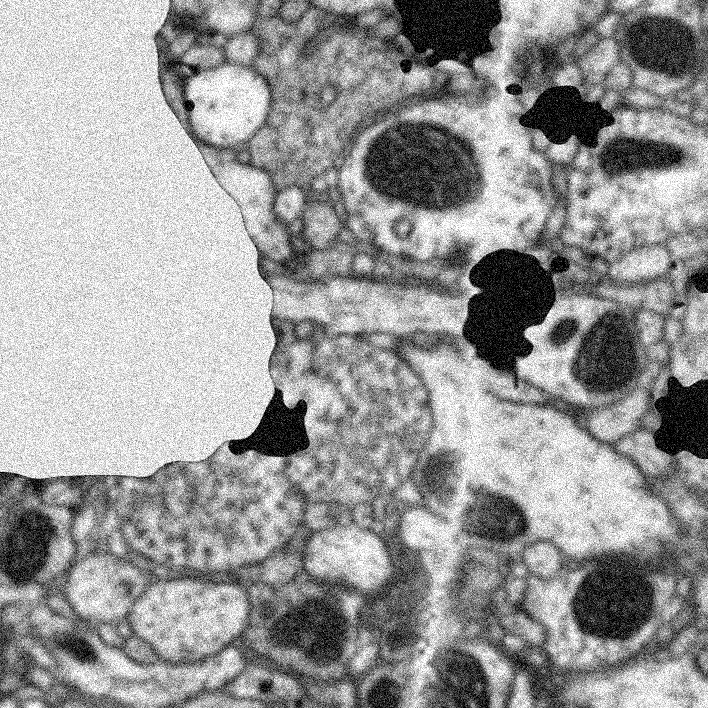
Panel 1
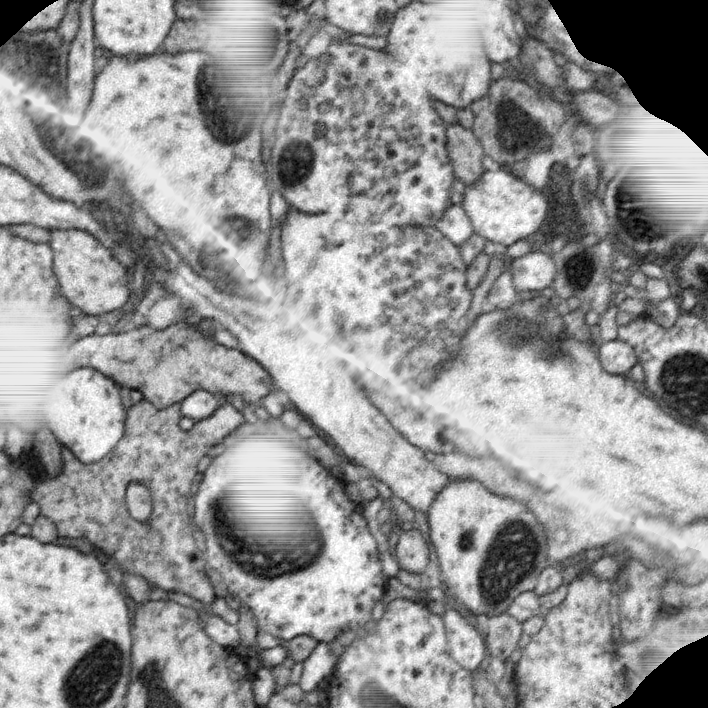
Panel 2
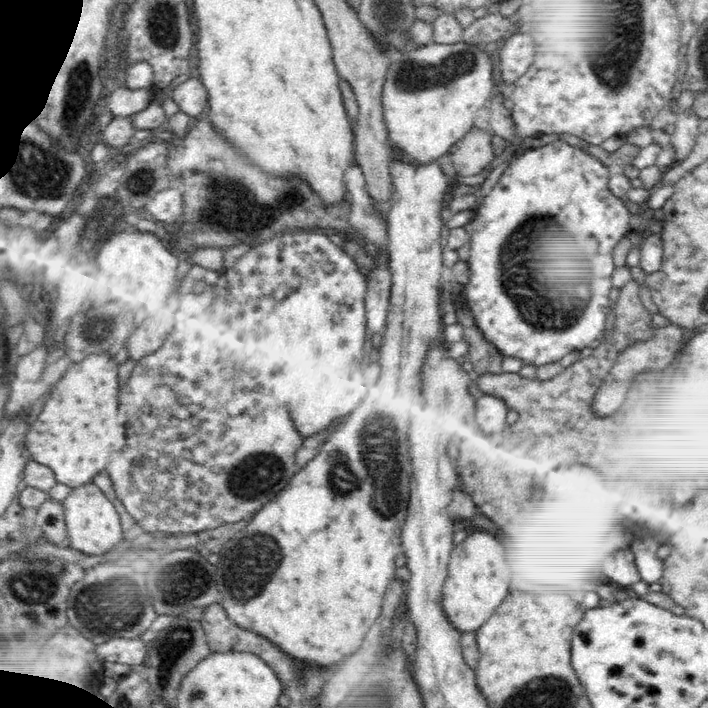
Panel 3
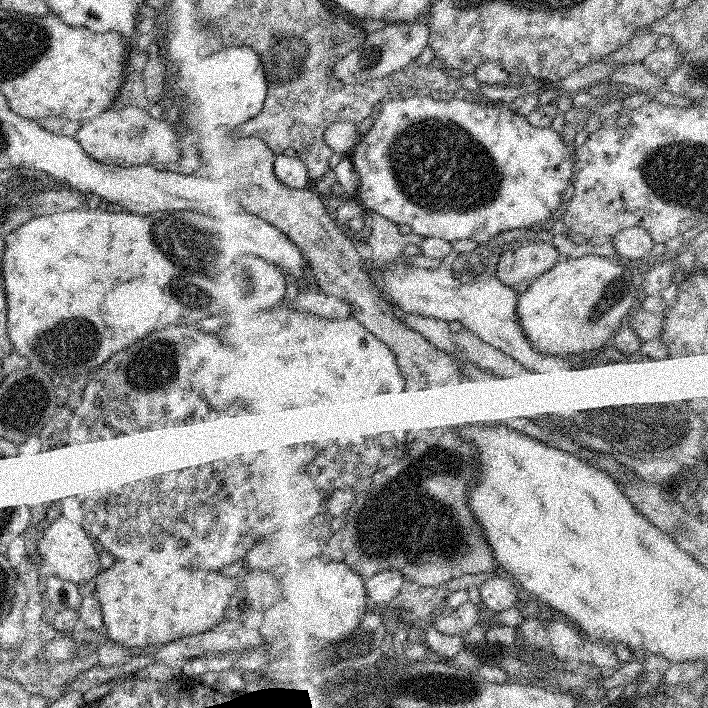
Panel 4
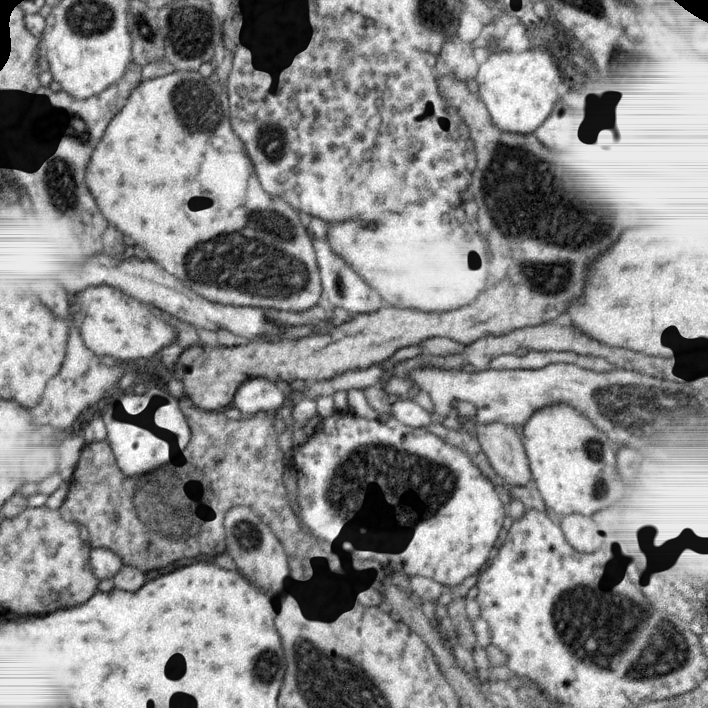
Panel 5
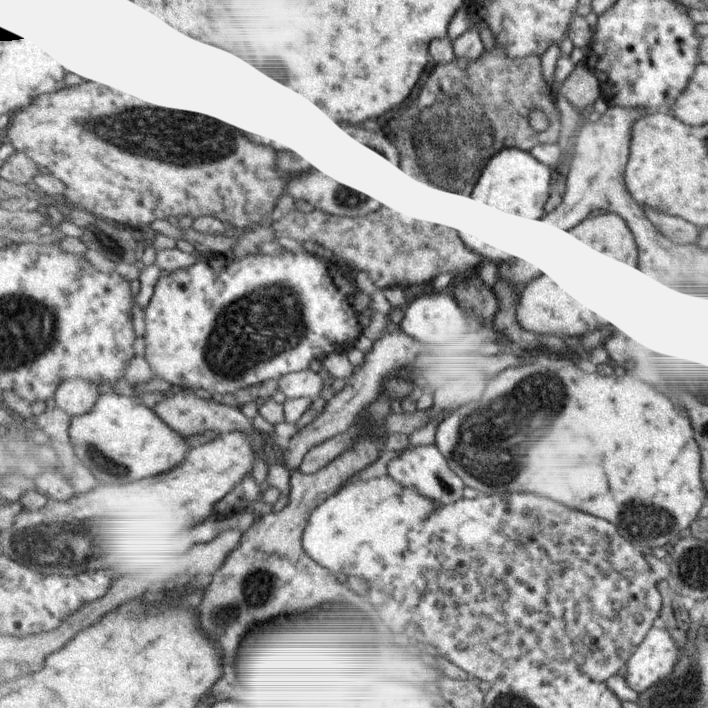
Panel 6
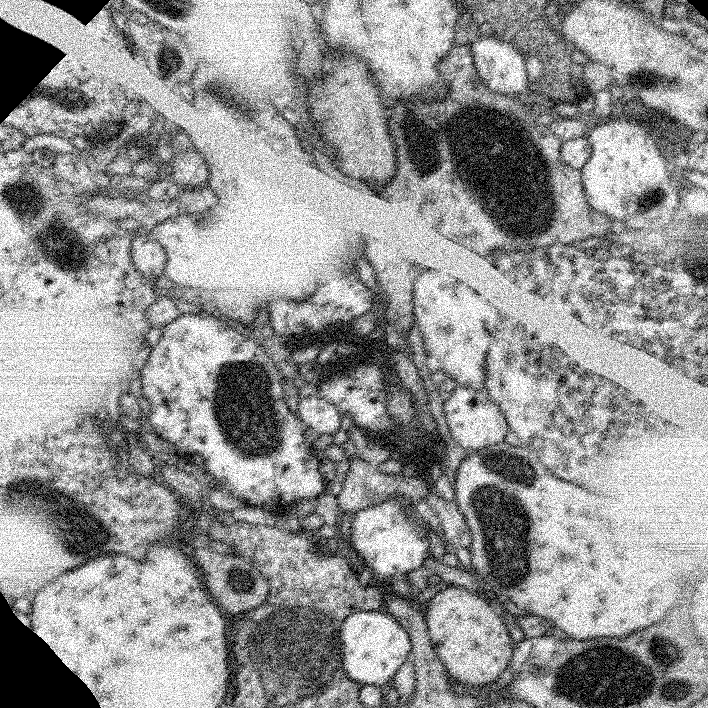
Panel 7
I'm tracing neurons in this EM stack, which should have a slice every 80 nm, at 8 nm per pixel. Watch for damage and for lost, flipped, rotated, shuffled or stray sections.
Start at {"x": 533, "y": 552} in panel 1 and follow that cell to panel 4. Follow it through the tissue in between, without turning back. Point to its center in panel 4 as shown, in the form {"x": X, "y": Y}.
{"x": 498, "y": 595}

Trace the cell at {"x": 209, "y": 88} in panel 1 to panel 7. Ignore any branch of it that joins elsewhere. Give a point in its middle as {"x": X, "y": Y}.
{"x": 376, "y": 646}

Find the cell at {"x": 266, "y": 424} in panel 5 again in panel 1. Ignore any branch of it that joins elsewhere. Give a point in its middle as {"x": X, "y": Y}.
{"x": 300, "y": 139}

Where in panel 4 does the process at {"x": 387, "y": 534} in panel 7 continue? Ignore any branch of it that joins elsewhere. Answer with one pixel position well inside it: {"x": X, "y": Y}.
{"x": 287, "y": 170}

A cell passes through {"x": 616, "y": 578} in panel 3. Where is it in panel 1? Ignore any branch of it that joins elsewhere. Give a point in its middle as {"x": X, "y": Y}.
{"x": 201, "y": 58}

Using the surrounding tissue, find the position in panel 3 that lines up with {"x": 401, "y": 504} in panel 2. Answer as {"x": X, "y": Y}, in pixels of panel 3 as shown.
{"x": 445, "y": 193}

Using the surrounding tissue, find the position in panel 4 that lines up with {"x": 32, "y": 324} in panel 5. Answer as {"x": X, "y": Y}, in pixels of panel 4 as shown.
{"x": 65, "y": 96}

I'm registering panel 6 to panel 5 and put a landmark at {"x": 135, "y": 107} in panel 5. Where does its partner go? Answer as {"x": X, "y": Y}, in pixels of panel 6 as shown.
{"x": 692, "y": 482}

